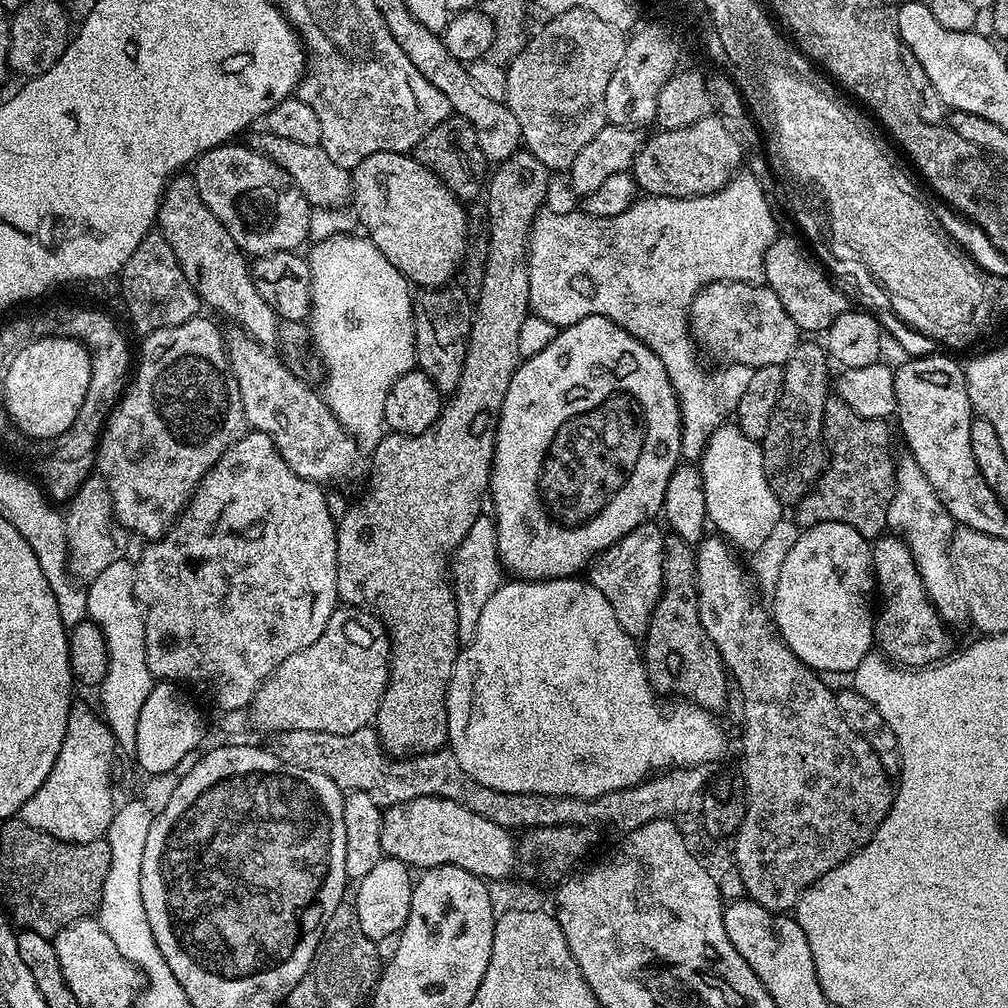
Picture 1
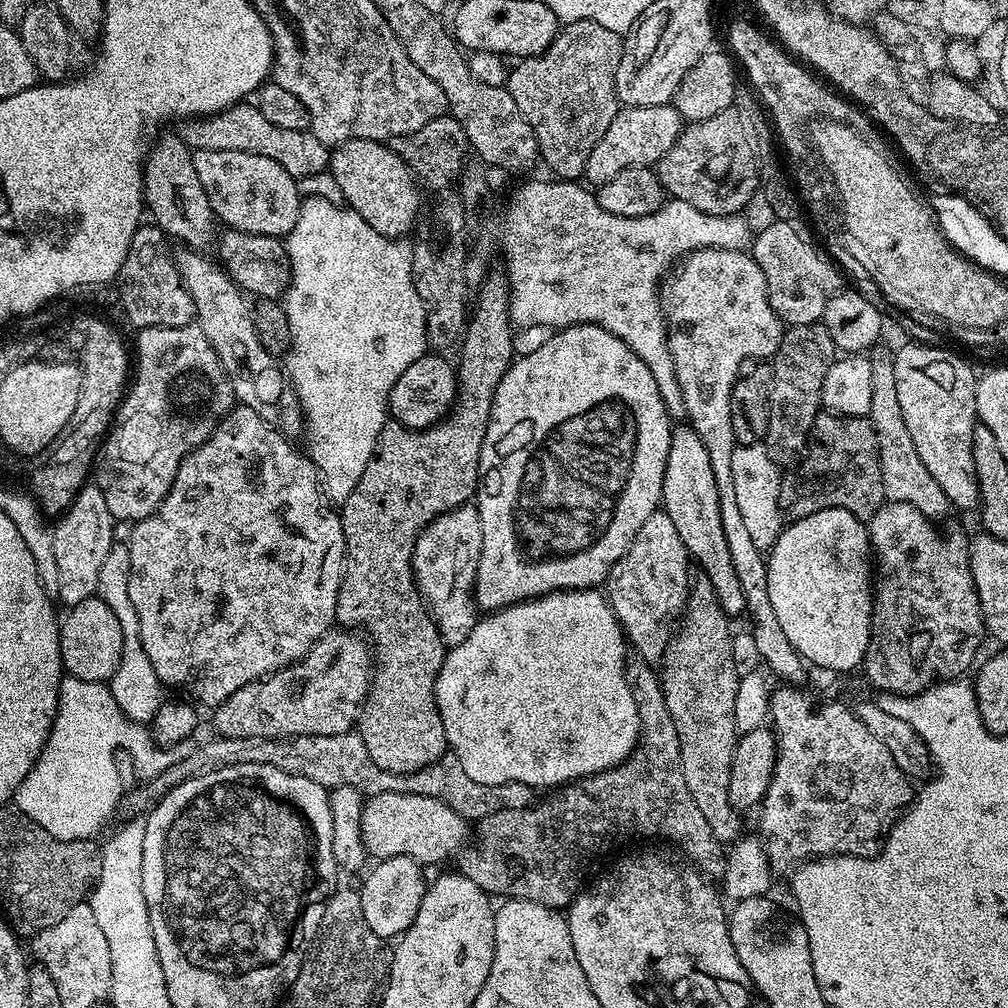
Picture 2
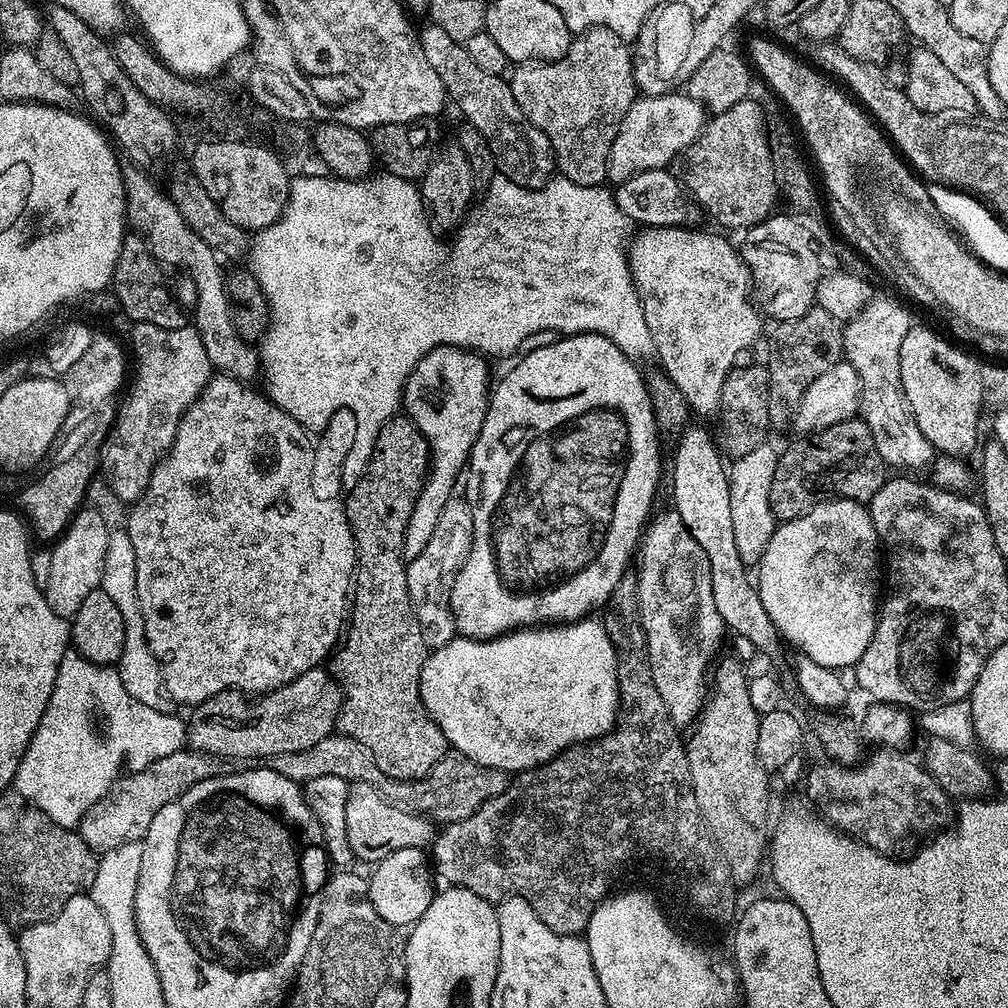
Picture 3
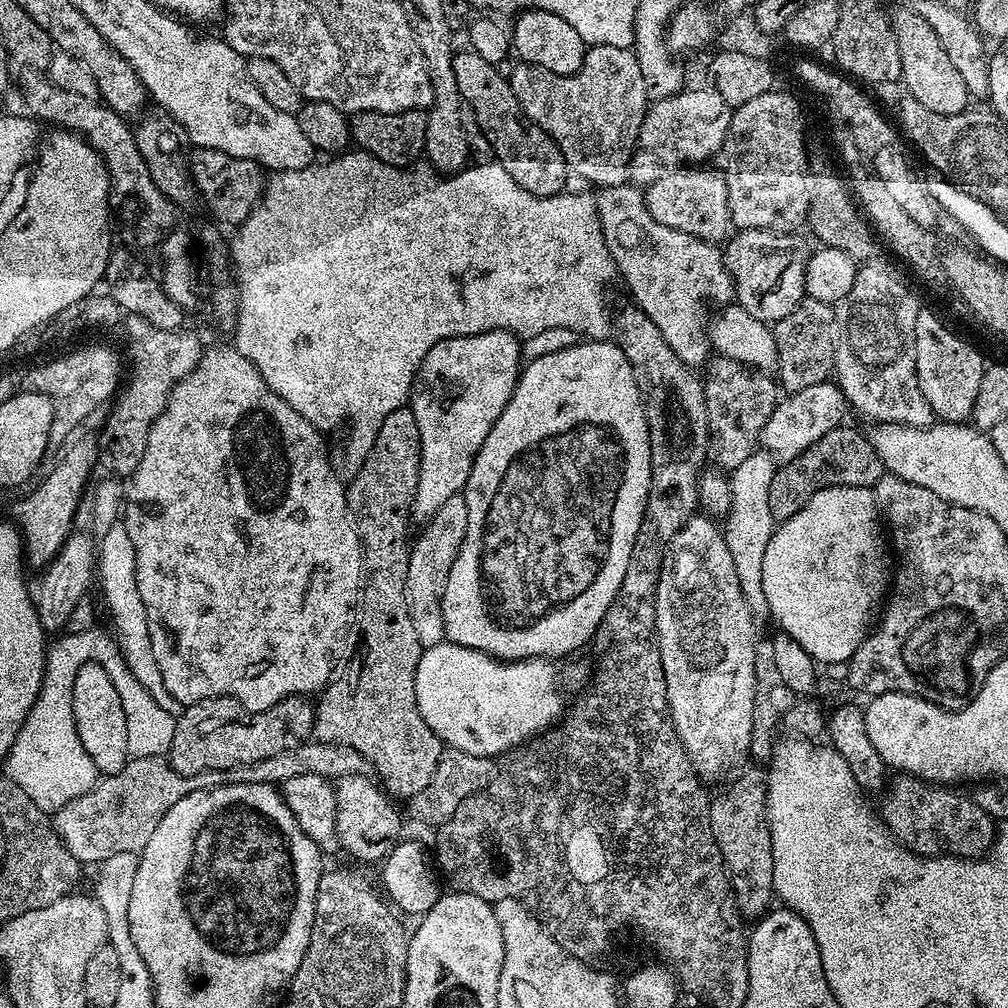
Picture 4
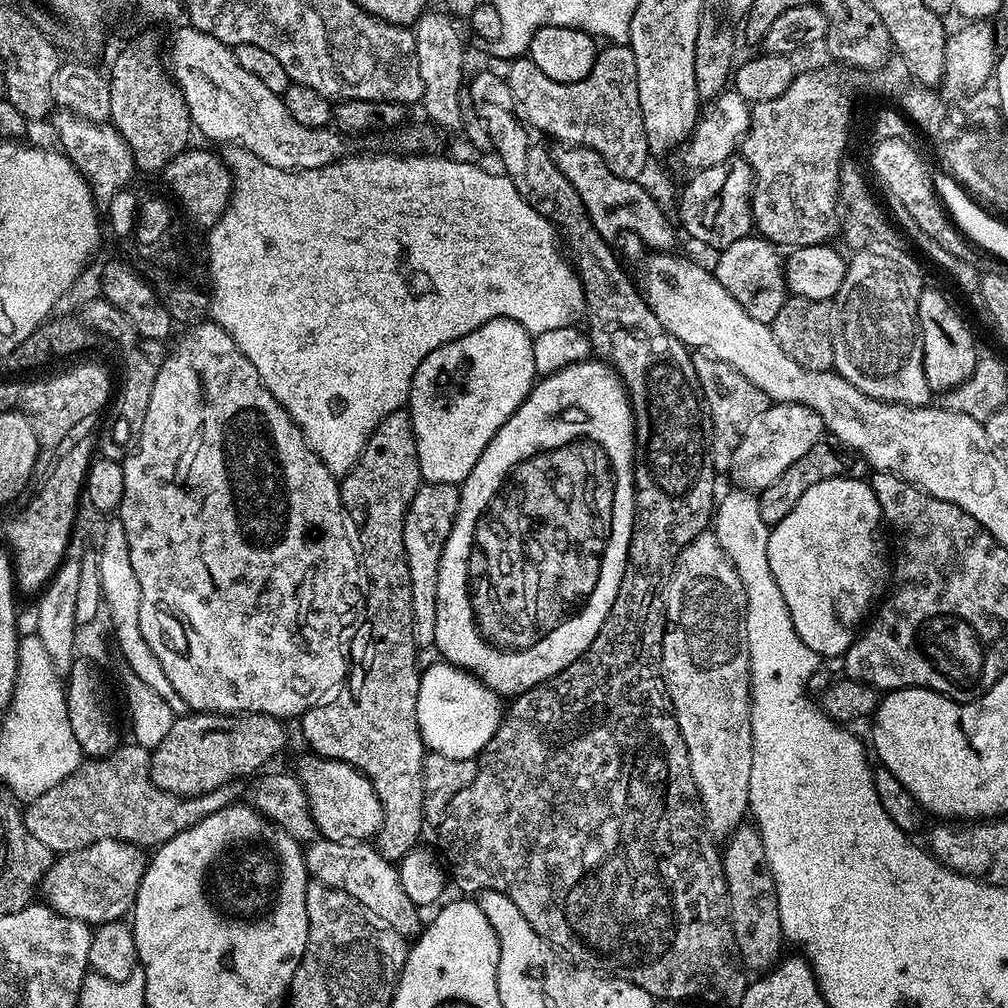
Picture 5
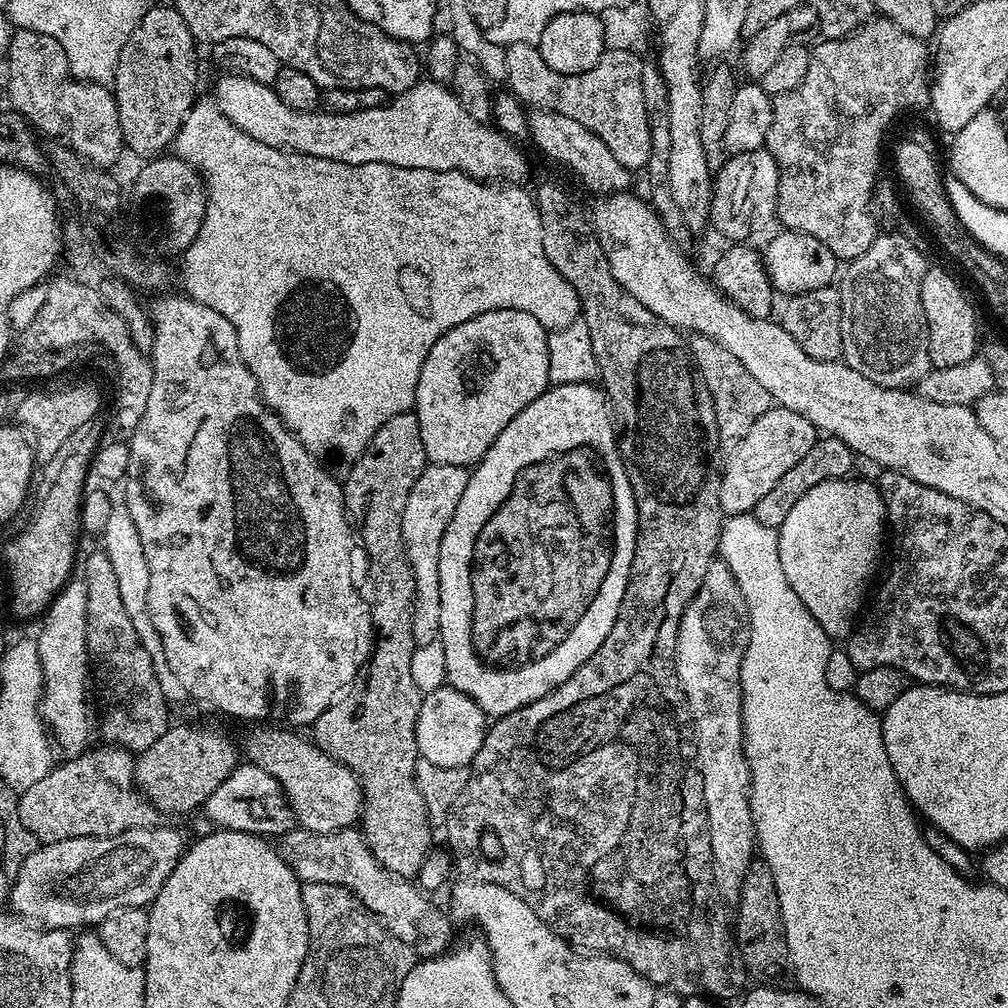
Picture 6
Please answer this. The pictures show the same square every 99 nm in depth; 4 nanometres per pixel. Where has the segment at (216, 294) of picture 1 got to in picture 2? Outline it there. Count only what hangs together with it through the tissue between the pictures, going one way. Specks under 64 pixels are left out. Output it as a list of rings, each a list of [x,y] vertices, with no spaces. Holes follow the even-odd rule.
[[[178,134],[162,136],[147,149],[144,158],[144,207],[151,223],[158,225],[165,236],[181,240],[183,247],[204,250],[217,235],[218,221],[194,171],[193,149]]]

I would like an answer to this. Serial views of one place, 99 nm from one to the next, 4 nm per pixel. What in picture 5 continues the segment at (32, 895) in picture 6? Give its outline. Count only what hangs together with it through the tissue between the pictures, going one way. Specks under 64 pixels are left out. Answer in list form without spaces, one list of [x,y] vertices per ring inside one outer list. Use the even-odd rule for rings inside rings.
[[[99,840],[89,848],[57,855],[53,864],[48,867],[47,874],[40,879],[39,895],[49,908],[68,918],[81,920],[89,926],[99,926],[111,920],[127,917],[131,913],[132,903],[136,901],[144,869],[148,867],[149,857],[146,852],[144,856],[144,852],[143,847],[130,844],[127,840]]]

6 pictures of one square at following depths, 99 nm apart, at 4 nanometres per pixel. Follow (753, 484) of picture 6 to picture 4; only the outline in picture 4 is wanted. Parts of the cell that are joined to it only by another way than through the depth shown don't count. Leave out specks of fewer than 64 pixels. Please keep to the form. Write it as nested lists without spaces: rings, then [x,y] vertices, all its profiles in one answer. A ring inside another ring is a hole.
[[[835,382],[806,386],[806,390],[785,395],[770,414],[760,435],[763,451],[777,462],[798,458],[798,454],[814,446],[814,442],[818,442],[822,434],[830,434],[830,430],[841,427],[845,423],[844,408],[846,409],[844,392]]]

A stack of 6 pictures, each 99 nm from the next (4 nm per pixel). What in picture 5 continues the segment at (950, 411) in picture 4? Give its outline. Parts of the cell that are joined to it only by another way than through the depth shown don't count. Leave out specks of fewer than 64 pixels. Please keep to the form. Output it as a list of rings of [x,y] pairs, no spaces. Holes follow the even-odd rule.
[[[932,286],[925,287],[924,293],[918,298],[918,318],[924,343],[926,382],[933,393],[949,392],[954,386],[966,382],[976,369],[978,351],[976,352],[976,340],[972,337],[973,329],[967,319],[964,321],[960,317],[959,310]]]

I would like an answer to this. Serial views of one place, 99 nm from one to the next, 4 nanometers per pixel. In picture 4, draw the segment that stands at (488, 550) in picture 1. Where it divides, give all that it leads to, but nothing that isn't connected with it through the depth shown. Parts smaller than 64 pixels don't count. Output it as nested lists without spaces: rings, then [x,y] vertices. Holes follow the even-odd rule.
[[[463,495],[450,498],[419,529],[420,537],[415,537],[408,554],[406,570],[406,594],[410,622],[414,622],[414,634],[418,634],[421,649],[445,643],[442,622],[442,594],[446,594],[446,578],[450,578],[450,566],[458,558],[462,538],[466,538],[466,502]]]

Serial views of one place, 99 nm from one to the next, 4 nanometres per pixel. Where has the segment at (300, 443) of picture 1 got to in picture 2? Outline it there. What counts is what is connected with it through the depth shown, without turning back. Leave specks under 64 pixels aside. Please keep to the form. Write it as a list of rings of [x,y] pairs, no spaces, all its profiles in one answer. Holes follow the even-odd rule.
[[[181,247],[179,251],[175,253],[176,265],[190,298],[194,298],[195,323],[202,326],[206,342],[210,342],[214,354],[218,354],[231,395],[236,395],[243,407],[254,410],[258,418],[273,424],[284,436],[296,438],[306,428],[300,399],[296,397],[278,360],[264,349],[256,333],[256,324],[248,313],[249,301],[245,293],[241,292],[223,268],[213,261],[211,264],[204,254],[186,247]]]

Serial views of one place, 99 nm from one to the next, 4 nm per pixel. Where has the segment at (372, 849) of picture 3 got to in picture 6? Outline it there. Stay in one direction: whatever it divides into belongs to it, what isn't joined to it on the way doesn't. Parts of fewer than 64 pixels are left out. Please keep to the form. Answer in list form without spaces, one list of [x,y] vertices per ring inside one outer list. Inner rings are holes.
[[[284,726],[256,728],[248,736],[242,752],[247,763],[256,764],[278,782],[296,816],[297,825],[305,832],[330,834],[351,828],[361,819],[364,792],[360,781],[344,764],[339,764],[320,751],[311,739],[299,736],[299,731]]]

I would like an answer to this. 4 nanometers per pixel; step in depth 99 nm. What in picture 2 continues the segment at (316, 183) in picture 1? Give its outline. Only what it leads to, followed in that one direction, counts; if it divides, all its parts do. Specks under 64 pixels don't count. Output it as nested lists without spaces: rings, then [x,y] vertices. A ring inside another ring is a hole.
[[[241,102],[212,116],[189,118],[179,125],[178,135],[193,150],[238,150],[242,154],[262,154],[262,158],[274,158],[286,174],[297,178],[316,176],[328,167],[329,145],[318,142],[310,130],[286,130],[274,126],[258,110],[255,103]]]

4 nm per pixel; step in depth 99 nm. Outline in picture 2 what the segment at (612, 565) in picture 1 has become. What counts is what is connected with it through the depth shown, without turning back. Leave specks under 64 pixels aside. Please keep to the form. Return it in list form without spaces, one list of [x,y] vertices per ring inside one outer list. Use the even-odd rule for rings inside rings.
[[[658,510],[642,522],[642,530],[638,530],[626,554],[622,554],[622,558],[618,558],[616,565],[608,571],[606,599],[627,643],[636,647],[633,648],[635,655],[641,656],[647,664],[656,666],[663,661],[670,639],[668,627],[677,623],[688,603],[688,564],[689,552],[679,538],[670,515]]]

